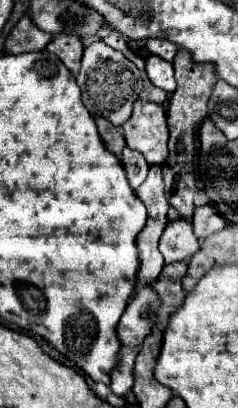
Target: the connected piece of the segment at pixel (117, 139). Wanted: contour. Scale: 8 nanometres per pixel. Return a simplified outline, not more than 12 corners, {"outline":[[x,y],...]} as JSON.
{"outline":[[97,119],[99,135],[105,147],[121,157],[125,139],[105,119]]}

